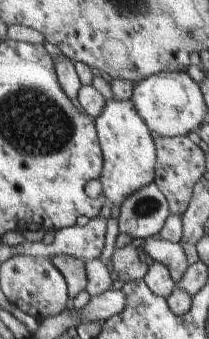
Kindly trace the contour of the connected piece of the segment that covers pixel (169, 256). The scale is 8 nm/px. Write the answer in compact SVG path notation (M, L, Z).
M149 237L142 247L143 254L149 261L158 261L168 270L171 279L176 282L186 270L186 258L178 243Z

